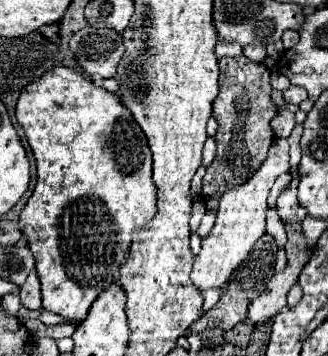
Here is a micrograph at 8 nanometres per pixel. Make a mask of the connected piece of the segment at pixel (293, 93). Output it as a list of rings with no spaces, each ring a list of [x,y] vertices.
[[[291,86],[291,88],[287,88],[283,92],[283,98],[289,104],[301,104],[303,100],[307,100],[307,92],[303,88],[299,88],[299,86]]]

